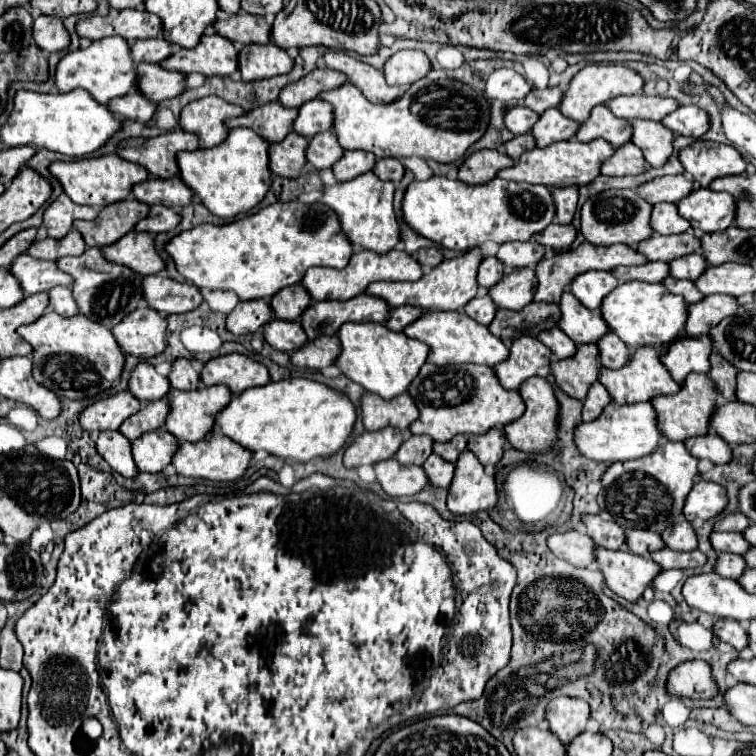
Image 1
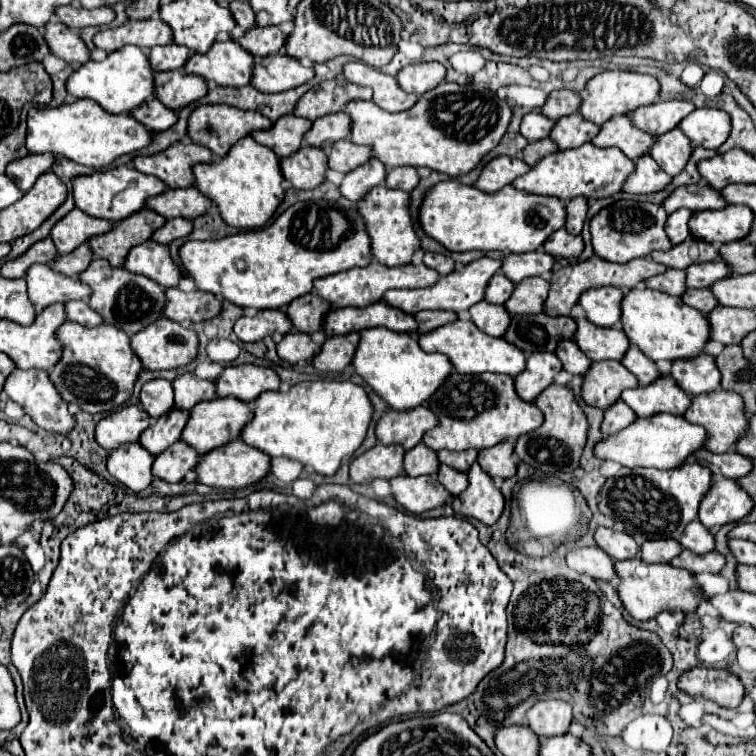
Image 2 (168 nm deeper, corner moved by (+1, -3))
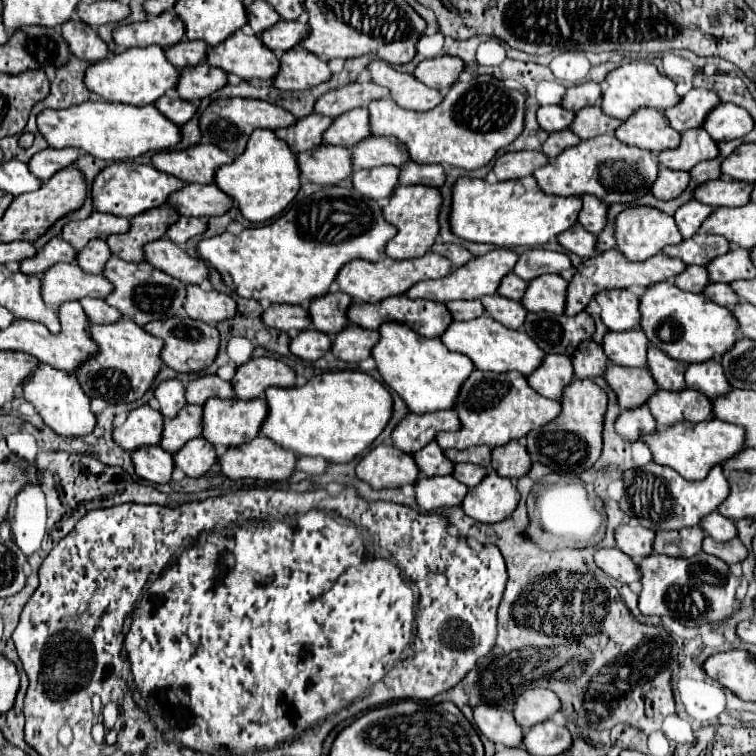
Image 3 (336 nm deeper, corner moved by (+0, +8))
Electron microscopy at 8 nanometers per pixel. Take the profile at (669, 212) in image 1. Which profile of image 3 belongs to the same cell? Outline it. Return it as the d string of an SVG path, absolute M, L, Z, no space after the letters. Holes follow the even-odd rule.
M690 201L690 203L682 205L682 207L676 211L674 219L676 219L676 225L678 225L682 237L684 237L684 239L690 239L690 237L694 237L694 235L698 233L698 229L702 227L702 223L704 223L712 213L714 213L712 207L702 205L700 201Z

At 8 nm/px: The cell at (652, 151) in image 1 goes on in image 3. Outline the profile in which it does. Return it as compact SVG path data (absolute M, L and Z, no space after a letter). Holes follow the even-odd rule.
M688 129L682 135L682 145L678 149L662 151L658 155L660 165L674 171L690 171L700 161L710 161L716 157L718 157L718 145L706 133L706 129Z

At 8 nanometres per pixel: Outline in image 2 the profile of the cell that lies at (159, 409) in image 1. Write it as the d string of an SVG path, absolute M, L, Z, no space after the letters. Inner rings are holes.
M179 408L169 410L165 416L153 420L145 432L141 432L139 444L153 456L157 456L157 452L163 452L165 448L169 448L169 444L179 440L181 428L185 426L187 418L189 410L179 410Z

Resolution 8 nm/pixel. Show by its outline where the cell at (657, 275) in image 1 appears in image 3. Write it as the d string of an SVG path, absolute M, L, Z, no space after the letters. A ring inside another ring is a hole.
M690 265L690 267L686 269L686 273L680 273L678 277L674 277L674 285L680 287L680 289L684 289L684 291L702 293L702 291L710 285L708 269L706 269L706 267Z

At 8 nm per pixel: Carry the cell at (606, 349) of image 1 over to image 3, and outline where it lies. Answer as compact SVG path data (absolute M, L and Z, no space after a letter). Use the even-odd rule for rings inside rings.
M650 347L648 359L650 359L648 369L660 389L666 389L666 391L686 389L686 383L684 383L686 365L682 365L680 361L674 361L672 357L666 357L666 353L662 353L658 347Z

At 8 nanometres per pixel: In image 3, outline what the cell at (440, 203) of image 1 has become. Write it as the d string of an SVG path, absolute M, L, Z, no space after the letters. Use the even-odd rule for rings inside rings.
M462 177L454 185L450 223L452 231L466 241L492 243L496 247L540 247L576 225L580 209L580 197L550 197L538 187L534 177L498 183Z

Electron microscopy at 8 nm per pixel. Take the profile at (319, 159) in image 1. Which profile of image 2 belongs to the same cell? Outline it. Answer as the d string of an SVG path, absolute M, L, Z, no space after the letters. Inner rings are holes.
M339 140L331 146L327 158L329 158L327 164L331 170L345 174L345 172L357 168L359 164L365 164L365 160L371 158L371 152L369 152L369 148L357 146L351 140Z

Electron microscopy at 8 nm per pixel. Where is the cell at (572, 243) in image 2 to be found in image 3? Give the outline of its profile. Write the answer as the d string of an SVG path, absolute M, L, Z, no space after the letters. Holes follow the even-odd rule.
M574 227L570 229L570 233L562 233L562 237L558 237L560 245L564 249L568 249L570 253L576 253L578 257L594 257L596 255L596 235L588 233L582 227Z

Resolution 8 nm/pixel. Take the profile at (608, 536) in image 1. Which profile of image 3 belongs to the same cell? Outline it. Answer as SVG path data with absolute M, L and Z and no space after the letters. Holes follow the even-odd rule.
M620 525L616 529L616 547L626 555L630 555L636 563L654 553L652 543L654 543L654 531L646 527Z

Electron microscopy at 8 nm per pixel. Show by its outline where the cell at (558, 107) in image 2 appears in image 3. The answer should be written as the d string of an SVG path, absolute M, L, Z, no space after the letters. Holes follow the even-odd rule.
M582 83L566 91L562 99L562 107L576 113L588 105L596 105L600 99L602 99L602 89L598 83Z

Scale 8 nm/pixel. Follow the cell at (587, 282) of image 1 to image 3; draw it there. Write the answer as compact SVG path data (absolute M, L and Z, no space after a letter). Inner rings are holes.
M628 289L602 293L596 301L602 307L602 321L610 331L630 331L640 325L640 297Z

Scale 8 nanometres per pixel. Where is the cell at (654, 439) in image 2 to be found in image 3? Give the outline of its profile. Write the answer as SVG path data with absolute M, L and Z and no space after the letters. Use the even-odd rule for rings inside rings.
M714 419L702 423L682 423L674 429L656 431L654 435L644 437L644 441L652 449L656 463L676 469L688 481L702 481L714 465L722 465L724 461L746 449L746 429Z

